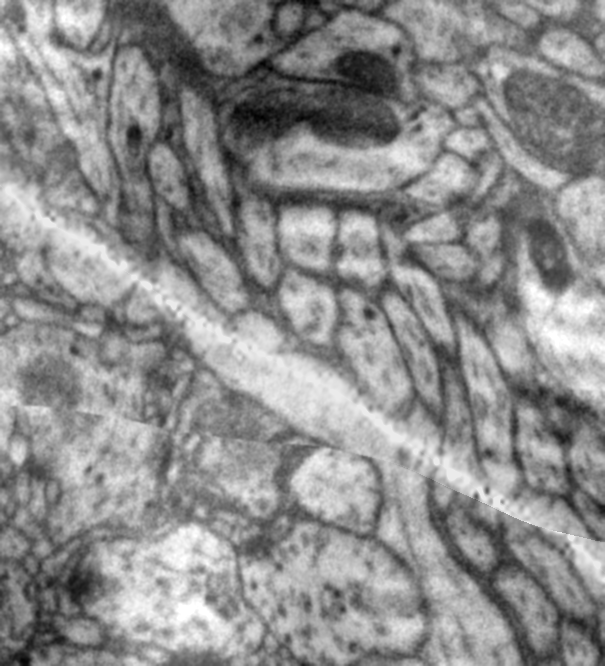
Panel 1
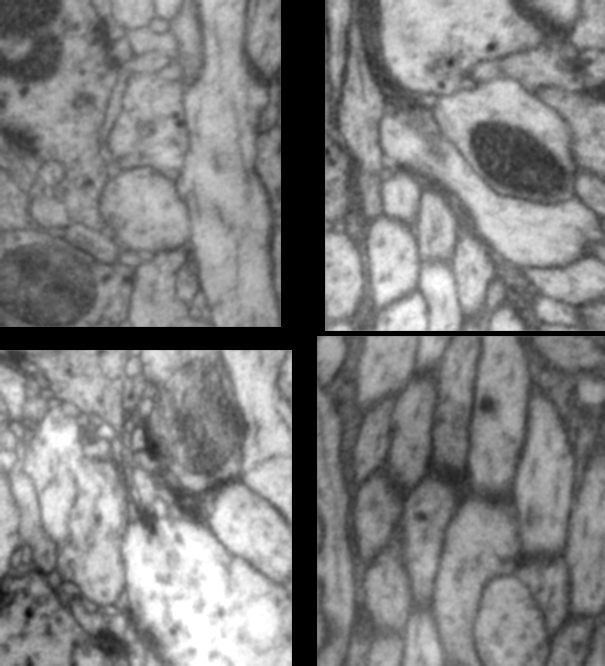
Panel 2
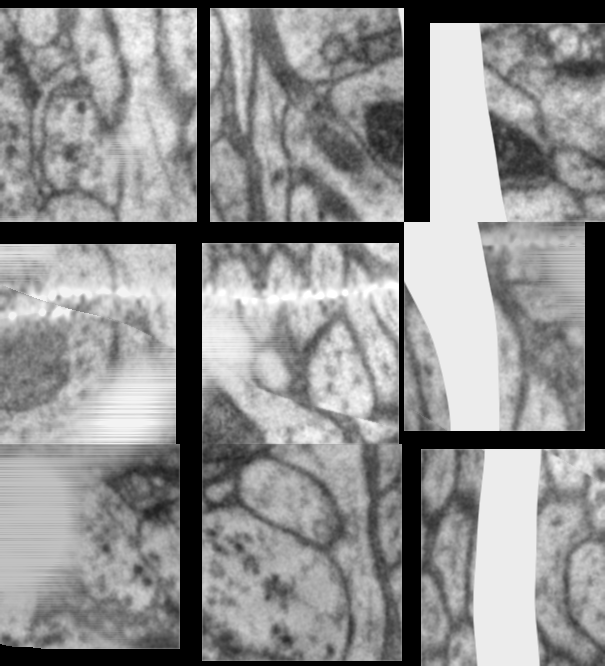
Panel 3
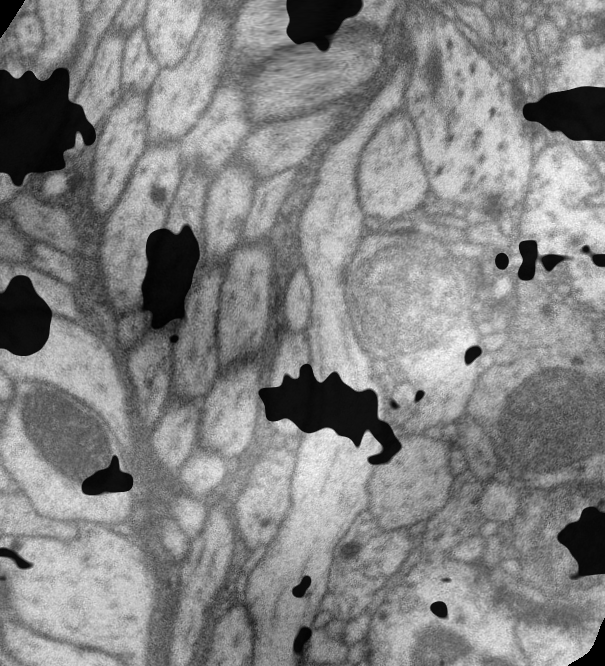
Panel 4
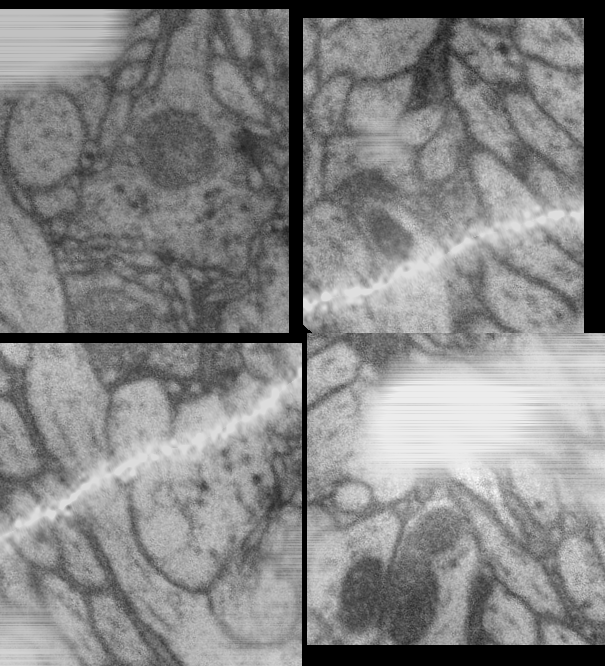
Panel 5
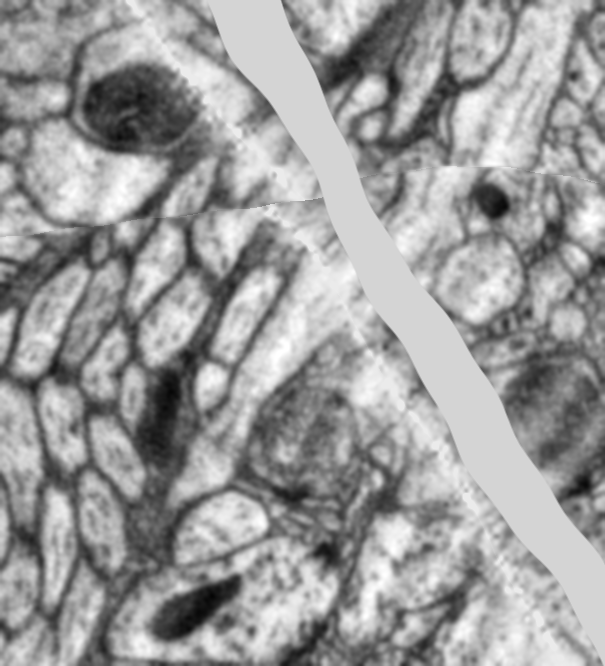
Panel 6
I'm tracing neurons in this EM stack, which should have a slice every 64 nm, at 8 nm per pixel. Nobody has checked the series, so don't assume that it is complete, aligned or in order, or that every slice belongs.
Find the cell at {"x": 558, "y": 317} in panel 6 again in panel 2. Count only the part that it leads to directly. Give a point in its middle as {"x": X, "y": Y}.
{"x": 51, "y": 214}

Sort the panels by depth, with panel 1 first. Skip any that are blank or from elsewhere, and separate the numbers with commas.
1, 5, 3, 2, 4, 6

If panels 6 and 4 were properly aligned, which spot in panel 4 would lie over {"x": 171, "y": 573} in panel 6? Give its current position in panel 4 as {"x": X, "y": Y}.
{"x": 404, "y": 89}

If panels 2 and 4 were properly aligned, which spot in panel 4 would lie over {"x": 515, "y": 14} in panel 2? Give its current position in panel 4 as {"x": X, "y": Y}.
{"x": 18, "y": 576}

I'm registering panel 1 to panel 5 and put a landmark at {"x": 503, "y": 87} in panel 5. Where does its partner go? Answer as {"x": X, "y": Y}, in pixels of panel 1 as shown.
{"x": 377, "y": 270}

